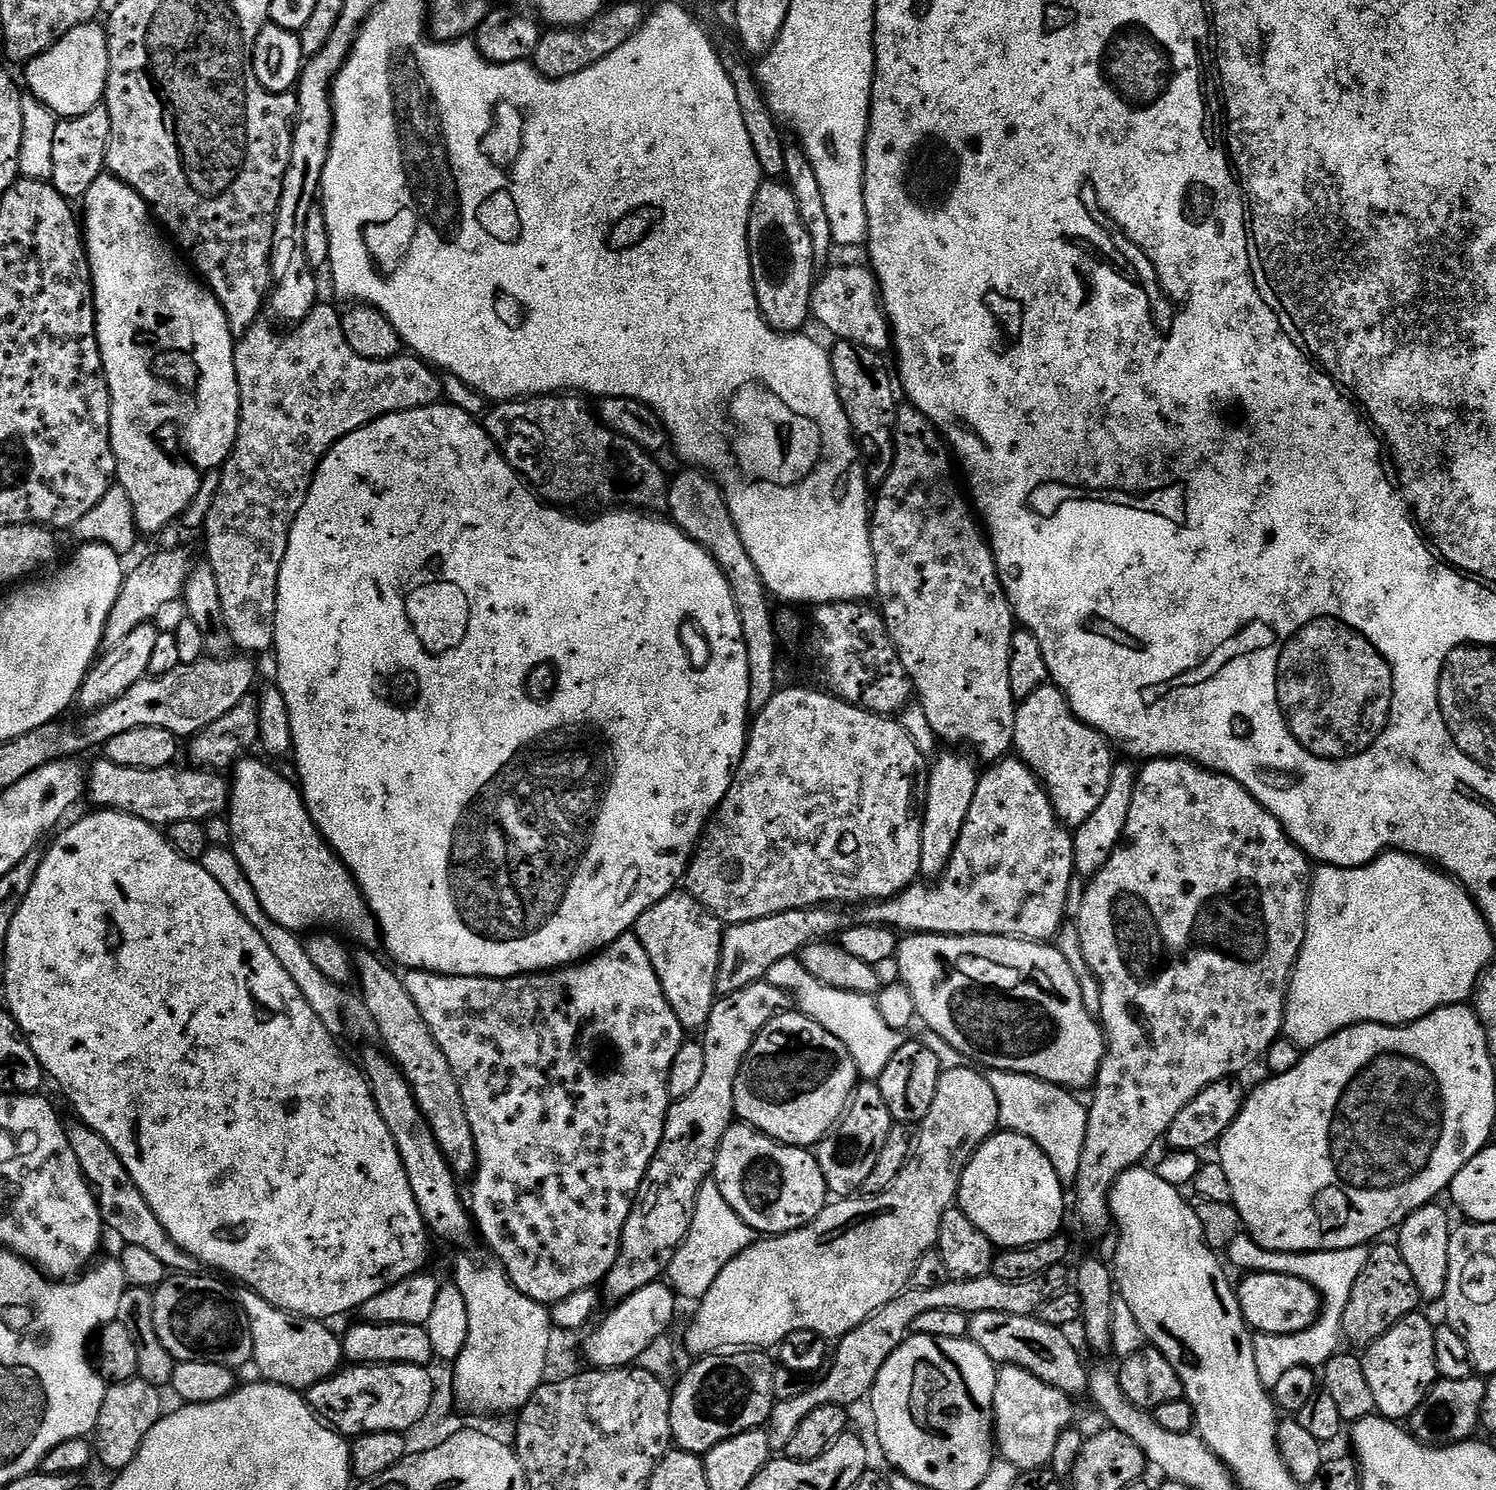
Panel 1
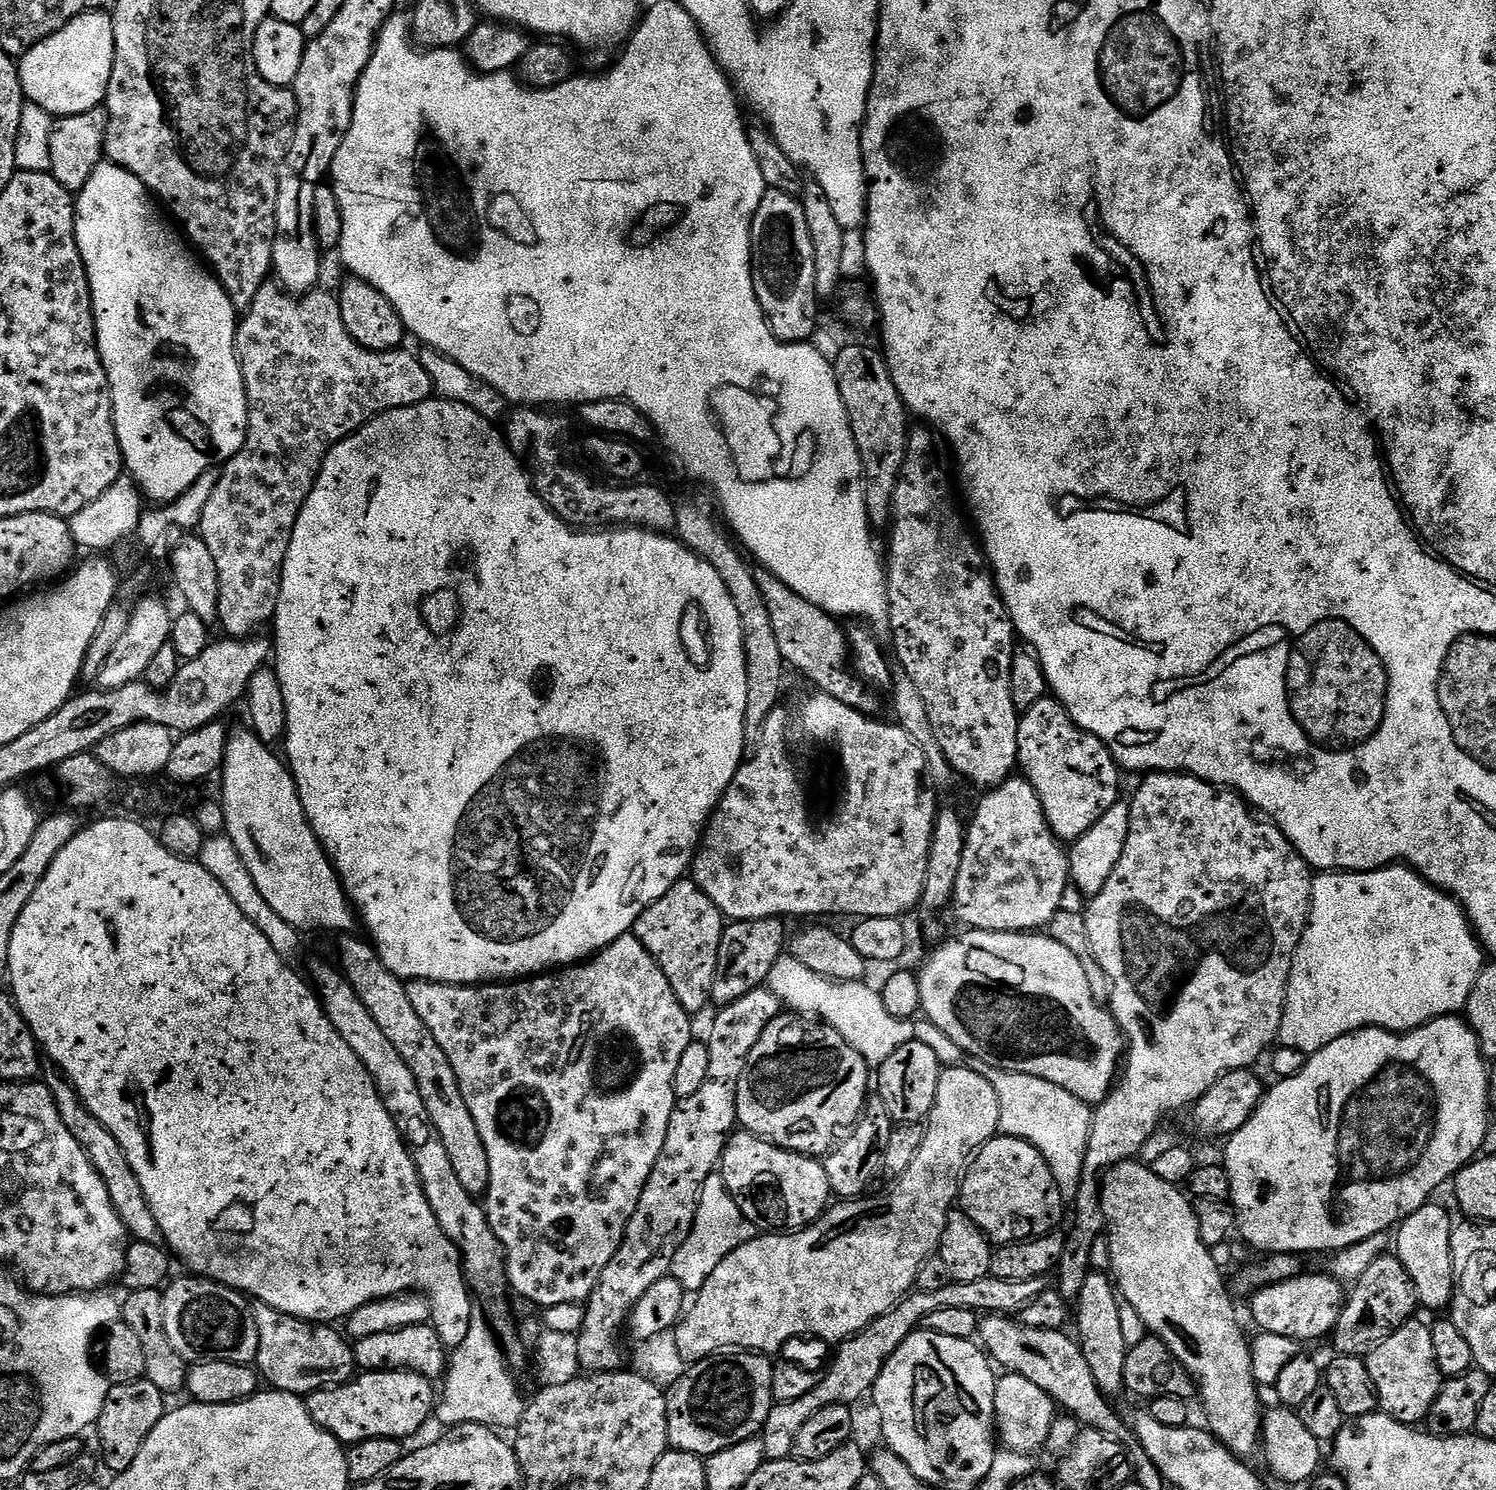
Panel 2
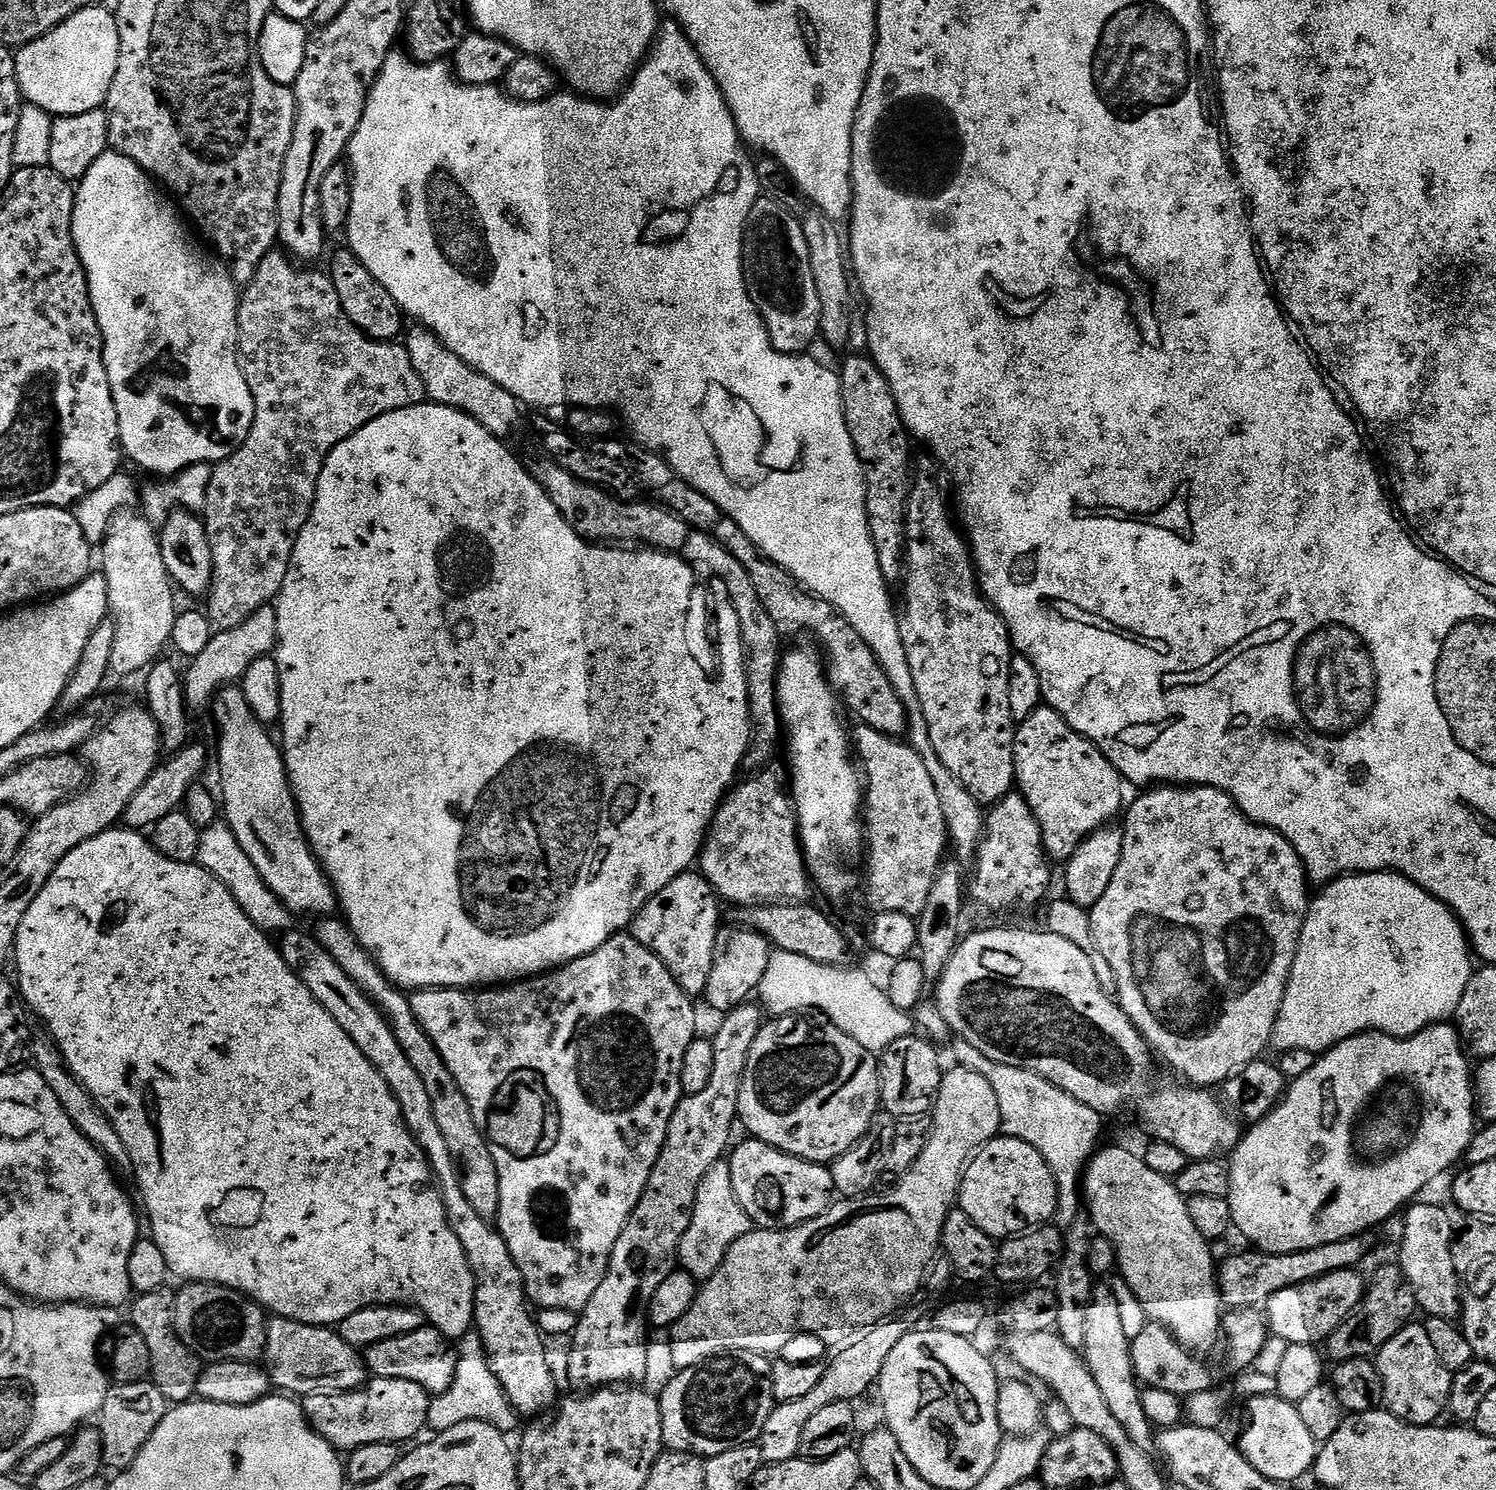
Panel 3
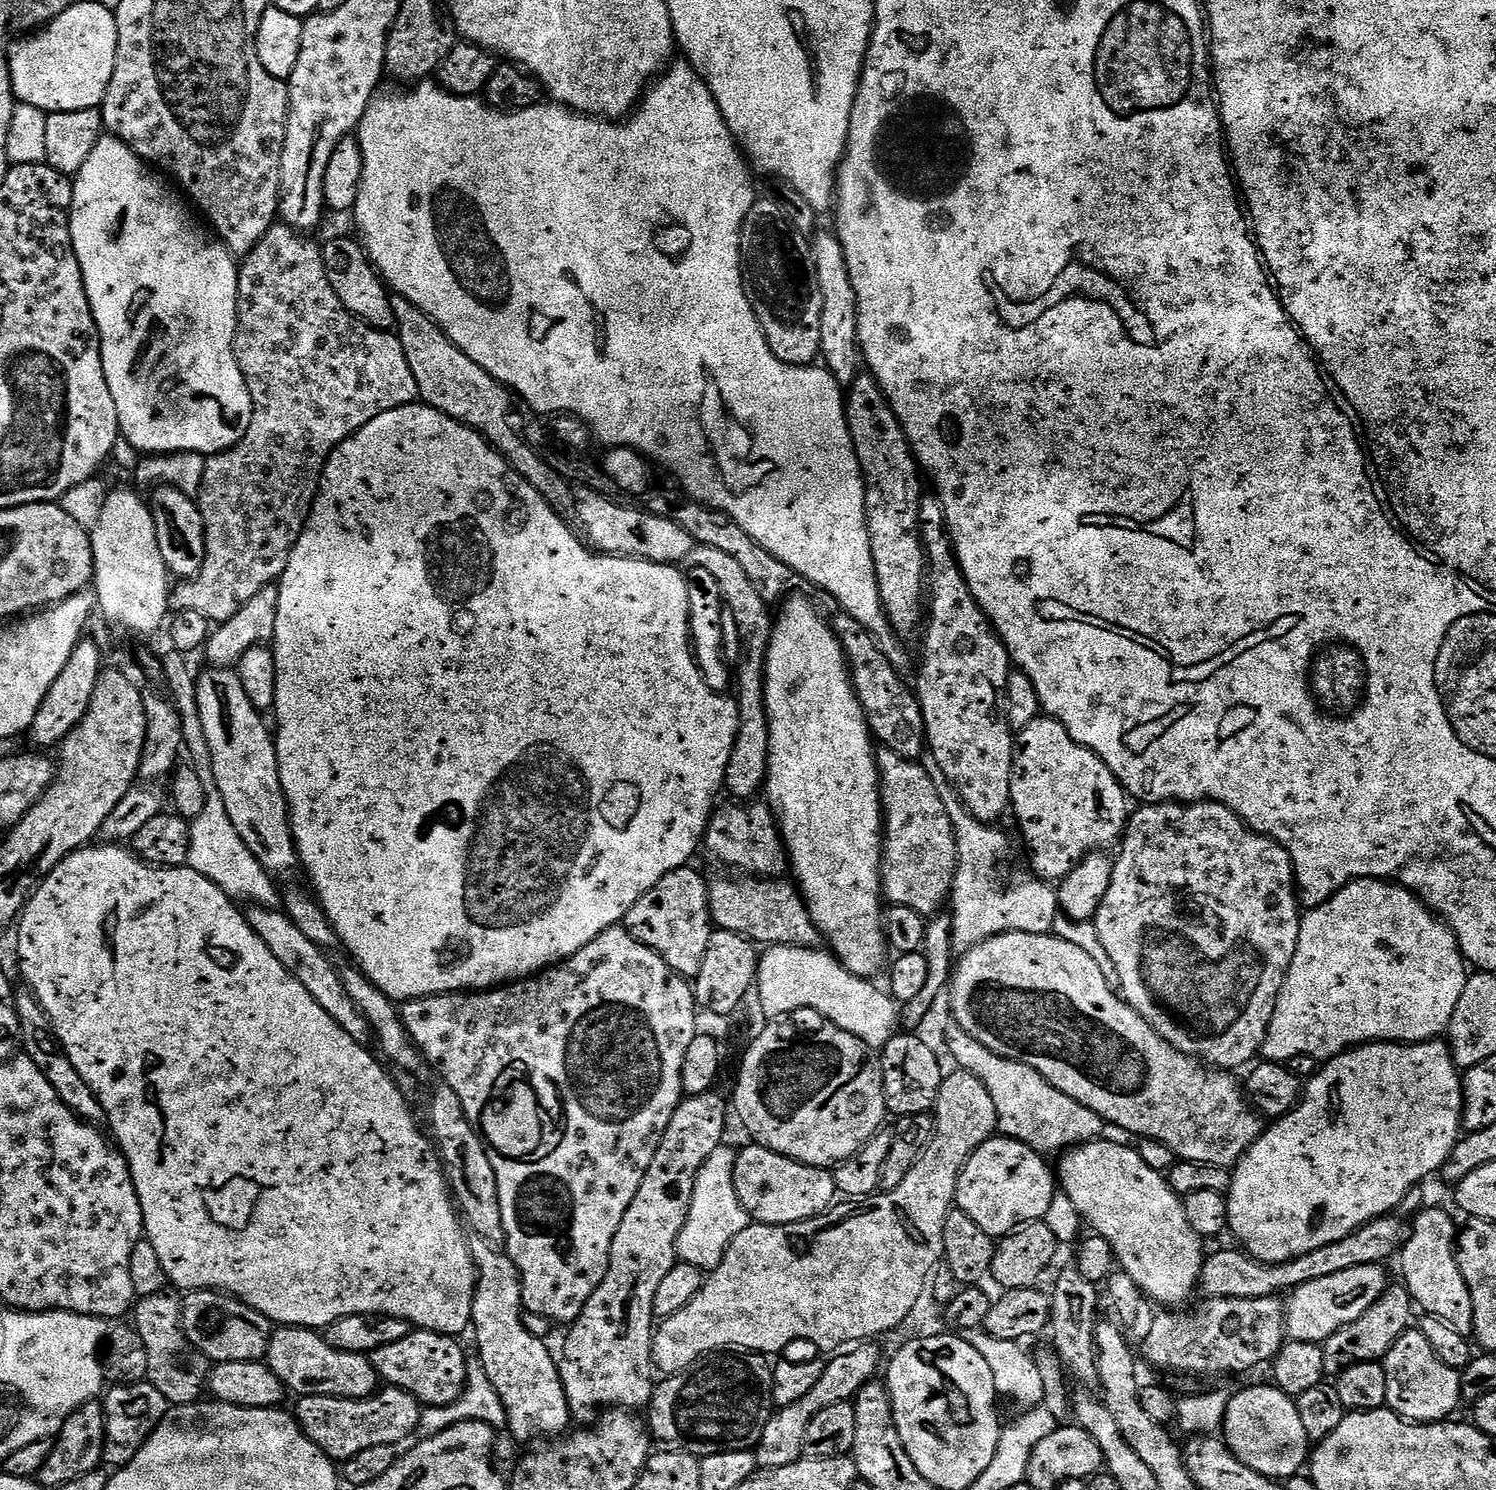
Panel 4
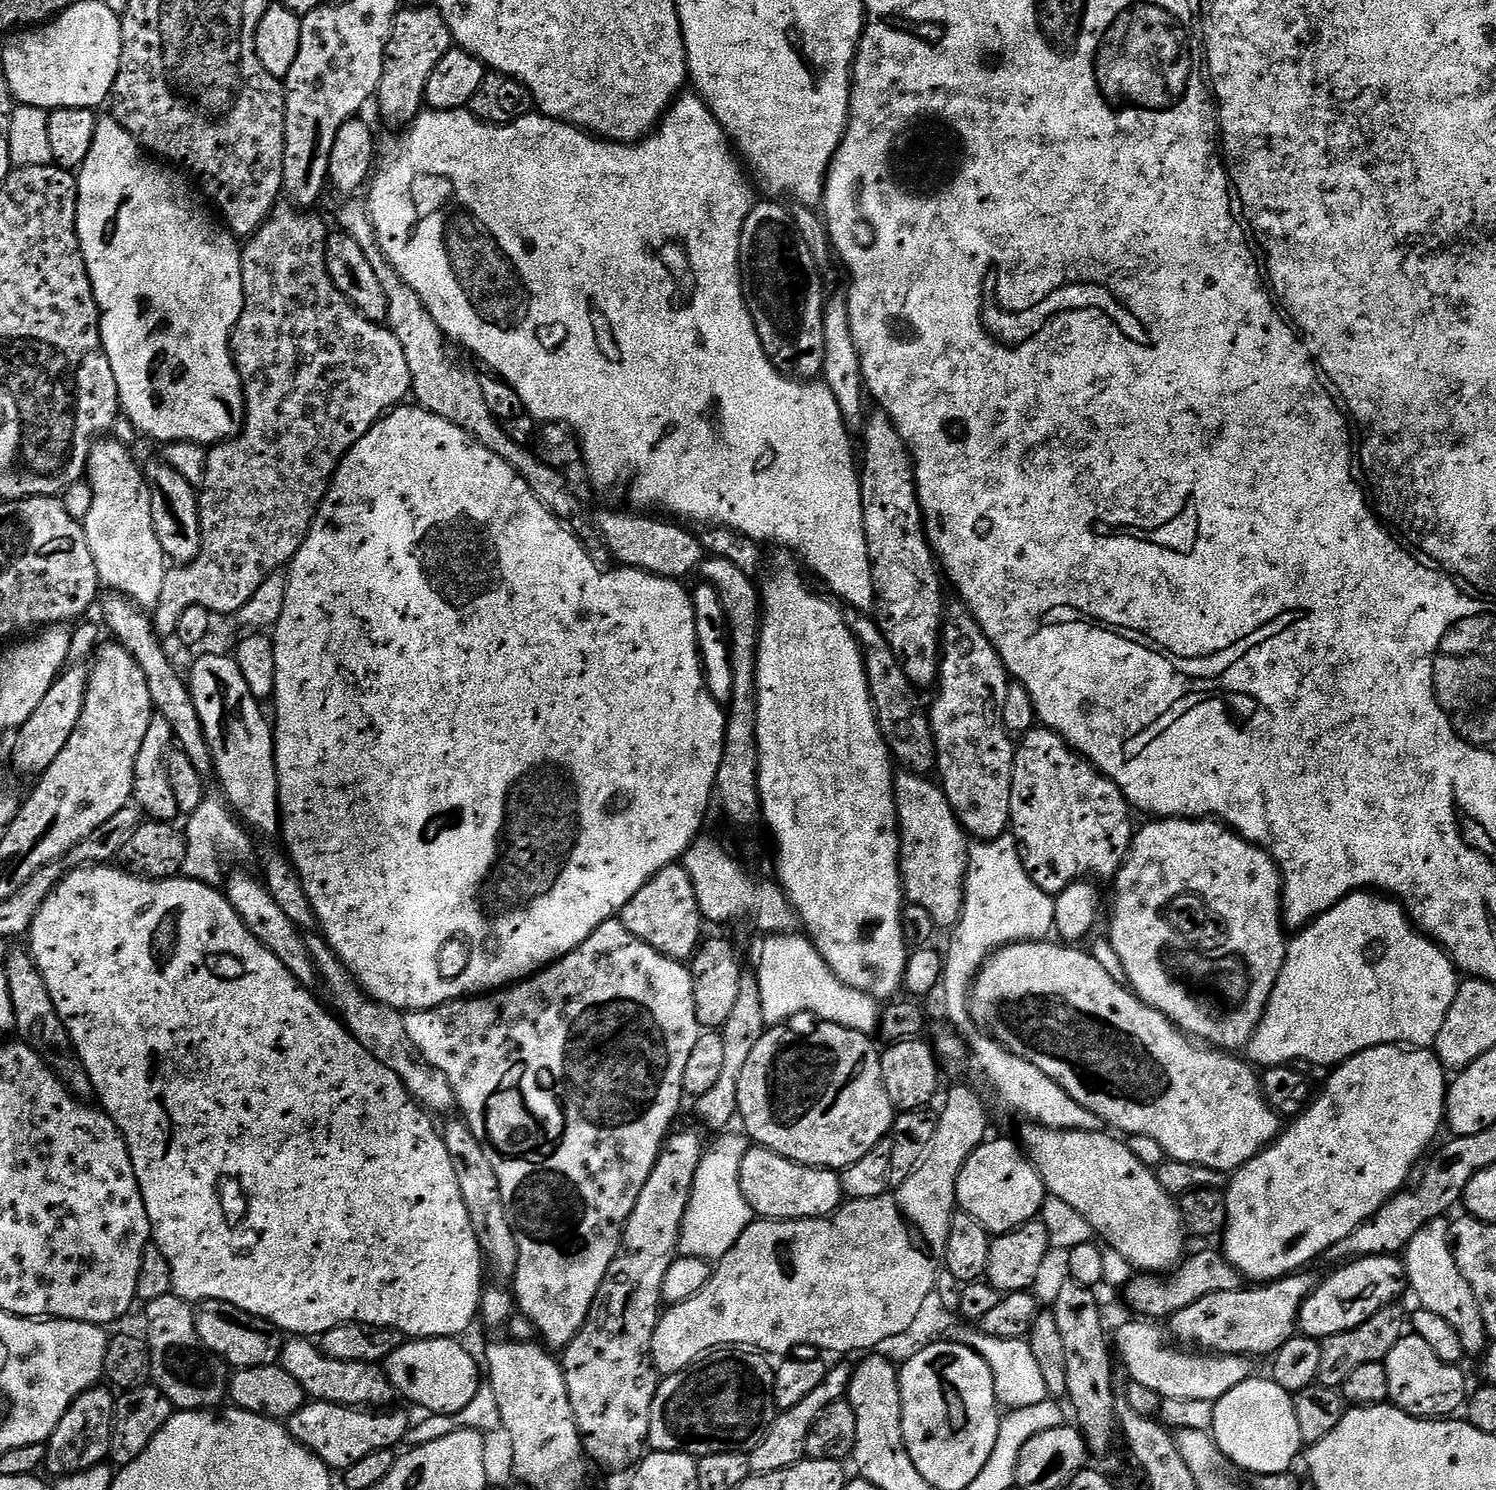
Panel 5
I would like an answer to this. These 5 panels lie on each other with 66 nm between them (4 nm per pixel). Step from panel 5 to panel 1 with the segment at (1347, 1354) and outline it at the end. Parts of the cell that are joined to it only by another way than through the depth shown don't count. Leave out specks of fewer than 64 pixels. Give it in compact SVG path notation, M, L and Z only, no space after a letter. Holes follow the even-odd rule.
M1380 1242L1369 1251L1366 1266L1362 1266L1362 1274L1358 1274L1358 1282L1354 1282L1354 1290L1350 1290L1350 1302L1344 1315L1343 1335L1352 1344L1367 1346L1382 1334L1386 1334L1402 1318L1413 1315L1422 1301L1418 1282L1414 1282L1414 1274L1410 1274L1410 1266L1406 1266L1406 1258L1402 1258L1399 1247L1395 1243Z

